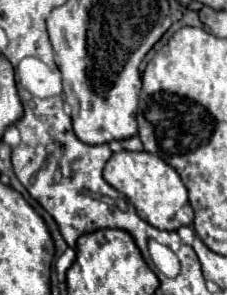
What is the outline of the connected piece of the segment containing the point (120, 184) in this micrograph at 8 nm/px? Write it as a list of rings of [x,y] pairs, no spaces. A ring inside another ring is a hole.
[[[122,149],[108,159],[108,163],[104,167],[104,179],[116,191],[126,195],[128,201],[136,207],[138,215],[156,229],[176,231],[182,225],[190,225],[194,219],[194,211],[188,201],[188,191],[186,191],[180,175],[166,161],[162,161],[156,155],[150,155],[146,151]]]

